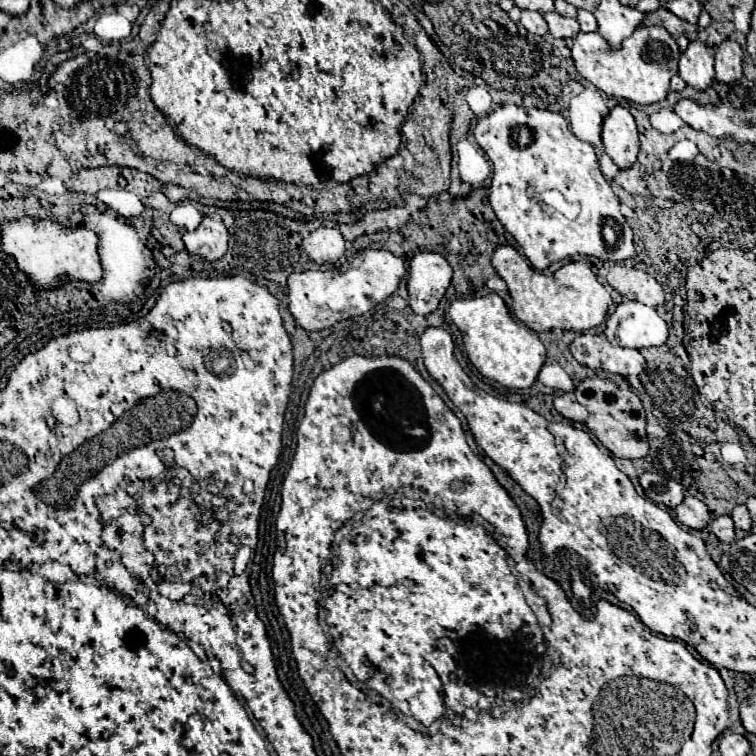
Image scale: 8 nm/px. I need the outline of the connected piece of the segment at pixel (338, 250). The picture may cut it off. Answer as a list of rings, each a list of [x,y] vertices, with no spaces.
[[[320,226],[304,240],[304,250],[316,264],[334,264],[346,252],[346,240],[338,228]]]

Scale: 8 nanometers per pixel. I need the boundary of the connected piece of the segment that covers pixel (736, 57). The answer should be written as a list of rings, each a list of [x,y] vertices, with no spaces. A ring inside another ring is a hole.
[[[734,40],[716,46],[716,80],[732,84],[742,78],[742,48]]]

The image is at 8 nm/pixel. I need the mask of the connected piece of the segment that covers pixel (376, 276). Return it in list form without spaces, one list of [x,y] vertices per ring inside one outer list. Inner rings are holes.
[[[360,250],[332,270],[298,272],[288,276],[288,300],[294,320],[306,330],[330,328],[340,320],[360,316],[392,296],[406,274],[402,258],[388,250]]]

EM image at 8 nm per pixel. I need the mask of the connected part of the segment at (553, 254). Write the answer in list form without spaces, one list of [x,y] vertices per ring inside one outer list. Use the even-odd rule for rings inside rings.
[[[506,104],[478,120],[474,138],[494,168],[490,206],[502,226],[522,246],[526,258],[536,270],[544,270],[552,262],[560,262],[576,254],[596,256],[612,262],[622,262],[634,254],[632,230],[620,212],[620,200],[600,172],[594,148],[572,134],[562,114]]]

